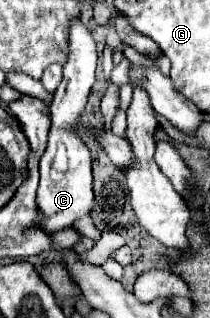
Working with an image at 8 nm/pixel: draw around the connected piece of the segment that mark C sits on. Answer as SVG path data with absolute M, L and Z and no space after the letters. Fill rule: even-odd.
M74 19L70 25L68 39L68 63L64 65L64 79L54 93L54 101L50 105L52 111L52 129L48 135L48 147L40 159L40 185L36 193L36 209L42 213L42 221L38 223L42 231L56 233L70 227L76 219L90 215L94 205L93 175L91 154L88 147L76 133L80 111L84 109L90 89L94 85L98 53L96 41L90 31L82 25L80 19ZM74 175L84 175L84 181Z

